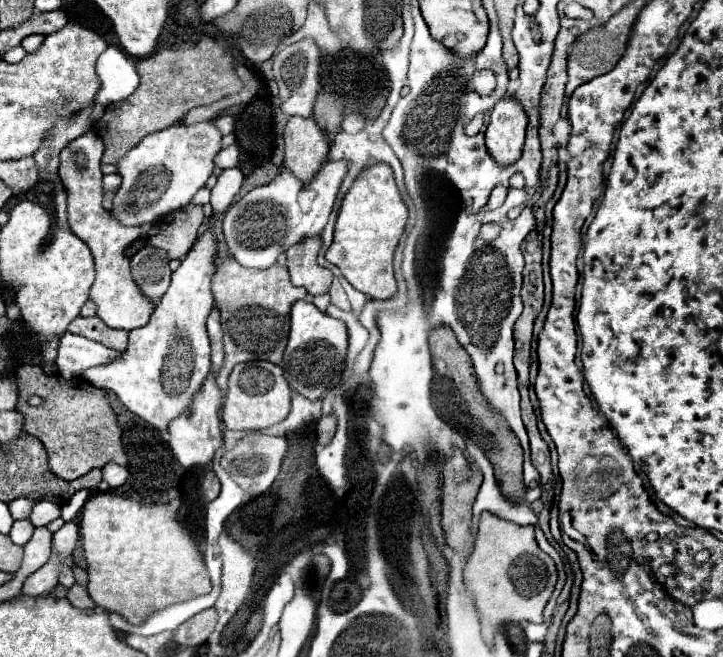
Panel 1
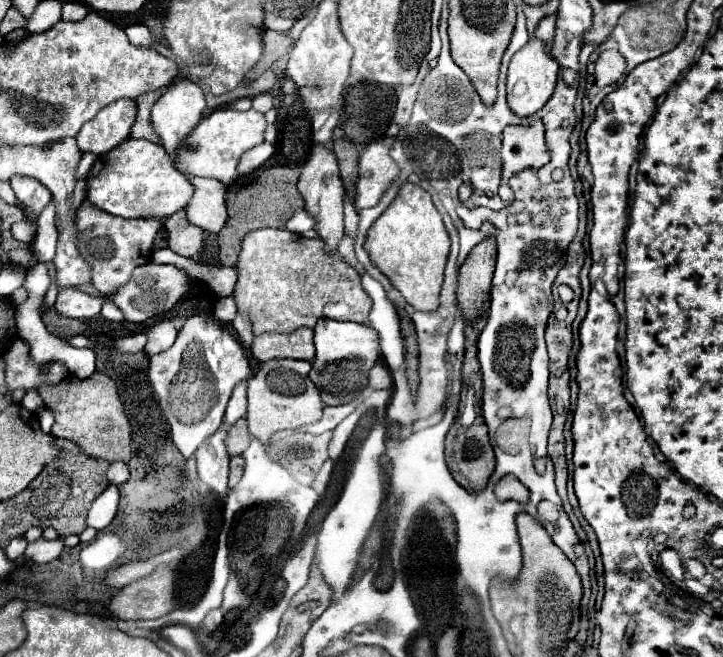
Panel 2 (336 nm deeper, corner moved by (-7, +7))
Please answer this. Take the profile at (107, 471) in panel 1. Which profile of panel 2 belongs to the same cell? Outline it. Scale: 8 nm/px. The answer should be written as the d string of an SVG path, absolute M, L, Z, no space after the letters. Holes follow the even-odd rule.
M113 462L113 464L109 466L109 470L107 470L107 480L109 480L111 484L119 486L119 484L127 482L127 478L129 478L129 468L127 468L125 462Z

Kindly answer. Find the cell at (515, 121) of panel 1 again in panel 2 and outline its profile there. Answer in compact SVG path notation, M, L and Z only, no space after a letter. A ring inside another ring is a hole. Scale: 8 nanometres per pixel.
M531 38L513 58L507 72L507 104L513 114L519 118L533 116L553 94L559 74L559 64L545 52L545 44L537 38Z

